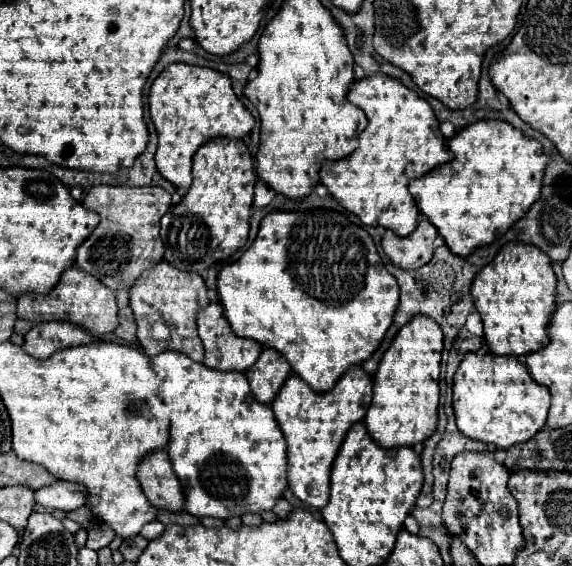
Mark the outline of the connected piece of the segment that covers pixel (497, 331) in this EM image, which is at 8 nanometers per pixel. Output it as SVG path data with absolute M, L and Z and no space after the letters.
M506 243L496 257L478 271L470 287L476 311L484 323L484 337L494 355L528 355L548 343L546 325L554 311L556 275L550 259L528 243Z

